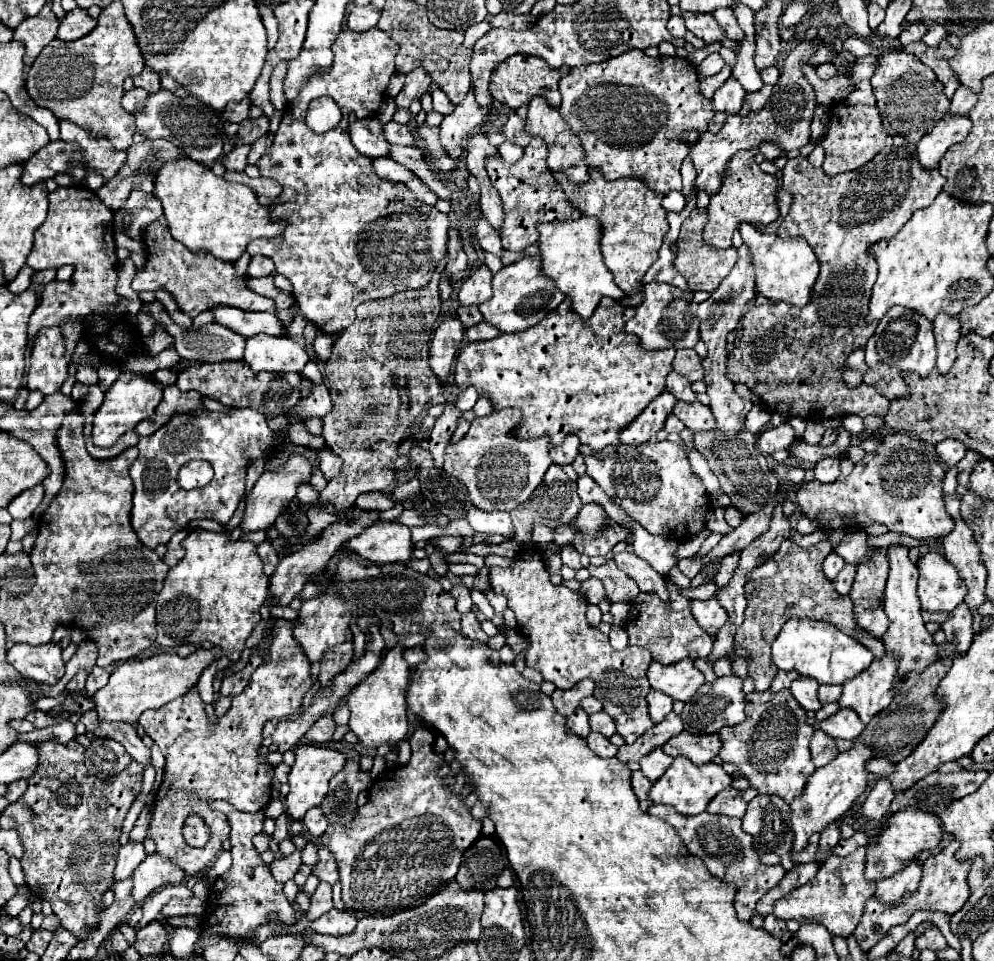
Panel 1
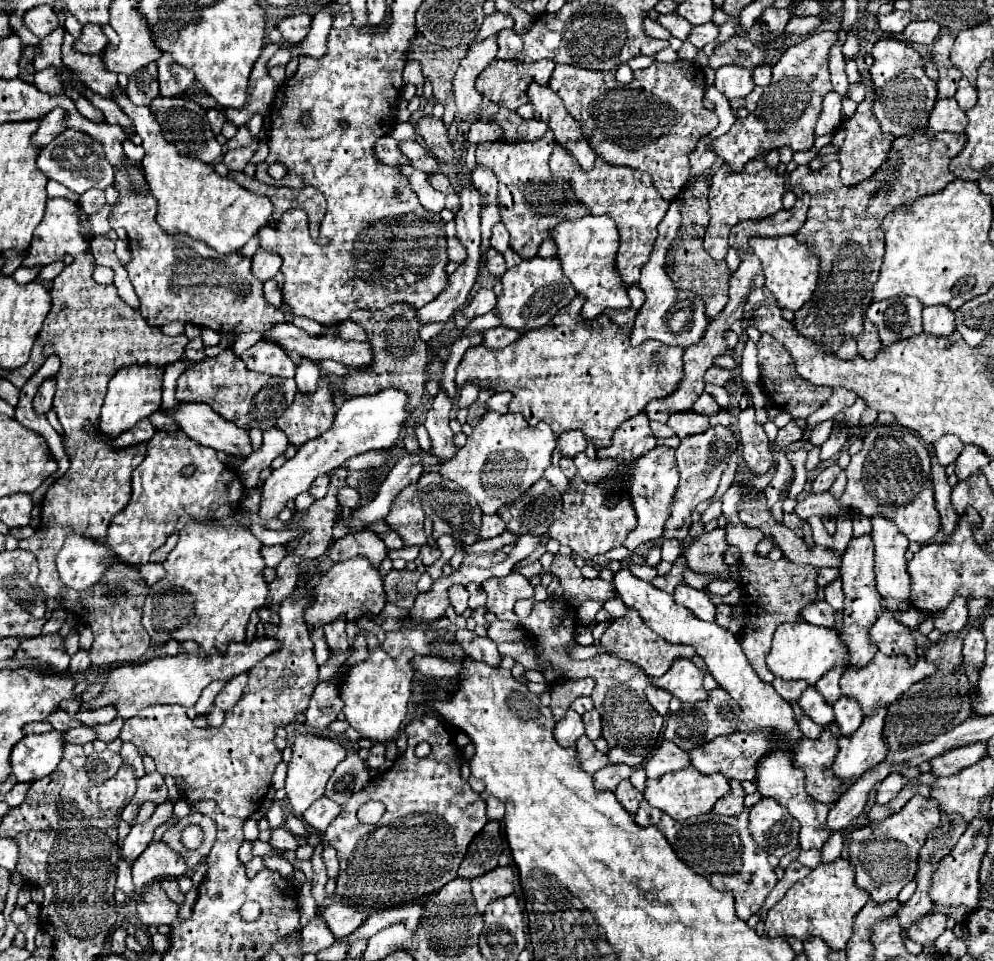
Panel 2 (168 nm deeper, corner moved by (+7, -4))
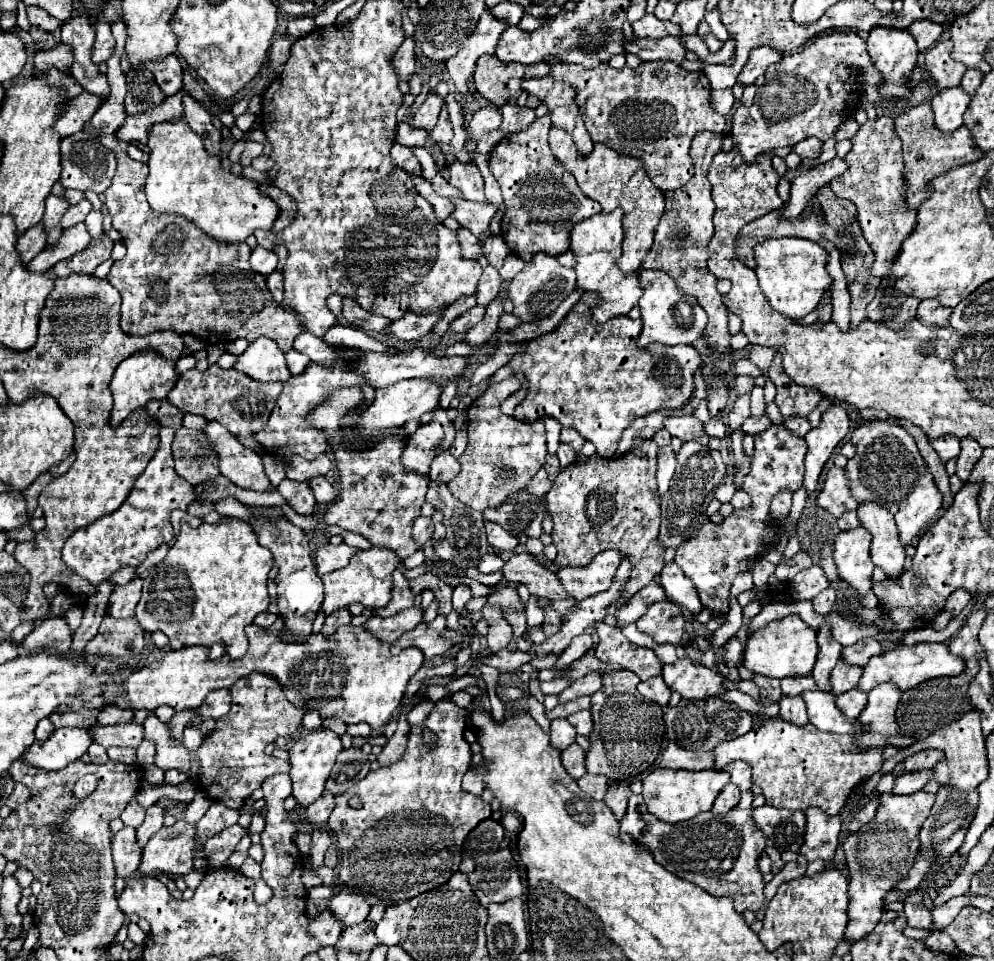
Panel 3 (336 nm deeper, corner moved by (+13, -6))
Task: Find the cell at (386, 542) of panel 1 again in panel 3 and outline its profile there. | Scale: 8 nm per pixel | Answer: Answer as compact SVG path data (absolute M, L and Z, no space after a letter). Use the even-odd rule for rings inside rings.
M332 543L320 545L318 551L316 551L316 571L318 571L318 575L322 577L326 573L342 569L350 561L350 555L354 555L354 553L356 553L356 549L348 547L346 543L340 543L338 547L332 545Z

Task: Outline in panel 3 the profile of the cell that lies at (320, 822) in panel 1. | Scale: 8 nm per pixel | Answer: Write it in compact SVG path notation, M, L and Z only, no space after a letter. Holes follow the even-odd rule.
M324 791L314 803L310 803L306 807L306 817L308 817L308 821L312 825L324 827L328 817L330 817L330 813L332 813L332 809L334 809L334 795L330 791Z

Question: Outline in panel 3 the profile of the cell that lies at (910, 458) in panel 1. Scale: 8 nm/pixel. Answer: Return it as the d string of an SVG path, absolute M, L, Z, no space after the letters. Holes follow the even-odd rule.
M866 421L858 425L850 437L856 447L856 455L846 465L852 495L858 503L874 501L894 513L900 541L910 545L920 531L934 521L942 507L942 493L938 491L926 461L922 459L910 433L894 421Z

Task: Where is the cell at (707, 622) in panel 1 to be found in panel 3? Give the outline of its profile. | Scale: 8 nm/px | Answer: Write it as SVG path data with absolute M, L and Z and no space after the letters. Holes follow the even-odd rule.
M674 561L664 565L660 583L666 591L666 597L674 599L678 605L684 605L690 613L698 613L702 609L702 603L700 603L694 583L680 571L680 567Z

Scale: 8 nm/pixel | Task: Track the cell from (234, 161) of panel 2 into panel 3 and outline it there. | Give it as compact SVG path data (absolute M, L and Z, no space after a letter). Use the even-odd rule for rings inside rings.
M248 141L248 143L246 143L246 149L244 149L242 157L240 157L240 165L242 165L242 167L248 167L252 159L256 159L258 155L262 155L262 149L264 149L264 147L262 147L260 143Z

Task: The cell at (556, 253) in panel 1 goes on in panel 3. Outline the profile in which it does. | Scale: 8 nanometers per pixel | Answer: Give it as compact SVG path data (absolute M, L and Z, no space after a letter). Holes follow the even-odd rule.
M616 209L612 213L598 213L576 223L576 227L572 229L572 253L576 255L578 287L600 295L600 305L594 309L596 323L606 323L616 315L628 315L642 297L640 273L622 273L618 267L618 259L622 255L622 235L622 209Z

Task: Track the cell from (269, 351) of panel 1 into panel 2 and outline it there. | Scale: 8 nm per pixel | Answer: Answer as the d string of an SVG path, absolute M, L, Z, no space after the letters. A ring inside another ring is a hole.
M258 341L246 353L242 353L242 359L250 371L264 373L264 375L278 375L278 377L294 377L296 363L288 357L284 349L278 349L278 345L270 345L268 341Z

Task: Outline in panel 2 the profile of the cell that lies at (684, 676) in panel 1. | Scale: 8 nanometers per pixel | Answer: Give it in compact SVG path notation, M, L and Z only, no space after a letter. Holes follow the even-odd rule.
M678 659L662 677L652 677L650 681L680 701L694 703L702 697L708 697L706 689L702 687L702 677L704 671L700 671L690 659Z

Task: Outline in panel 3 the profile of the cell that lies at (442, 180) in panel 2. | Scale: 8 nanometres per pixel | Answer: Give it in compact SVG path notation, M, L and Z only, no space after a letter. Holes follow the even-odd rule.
M454 199L456 211L452 217L466 229L470 229L480 241L492 237L494 233L490 231L490 221L496 213L496 207L488 201L474 203L474 201L464 201L464 199Z

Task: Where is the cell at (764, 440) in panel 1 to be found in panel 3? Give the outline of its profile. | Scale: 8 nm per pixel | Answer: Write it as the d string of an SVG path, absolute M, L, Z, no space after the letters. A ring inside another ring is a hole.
M788 417L788 419L784 419L784 425L788 429L792 429L794 435L800 435L800 437L804 437L812 429L810 421L806 417Z

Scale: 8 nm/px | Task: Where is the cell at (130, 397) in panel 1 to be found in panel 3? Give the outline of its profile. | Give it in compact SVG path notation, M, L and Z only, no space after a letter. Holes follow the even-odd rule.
M154 349L134 353L128 359L124 359L118 365L112 385L110 385L112 395L114 395L114 409L112 409L110 425L118 427L132 411L136 411L138 407L144 407L152 399L166 399L166 395L172 391L172 387L176 385L178 379L180 379L180 373L176 371L176 363L164 359Z

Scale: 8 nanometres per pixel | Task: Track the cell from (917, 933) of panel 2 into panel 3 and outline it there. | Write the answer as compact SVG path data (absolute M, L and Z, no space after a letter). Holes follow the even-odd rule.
M916 891L904 899L904 915L906 915L910 927L930 929L932 915L930 915L930 909L926 909L926 905L924 905L924 893L922 891Z

